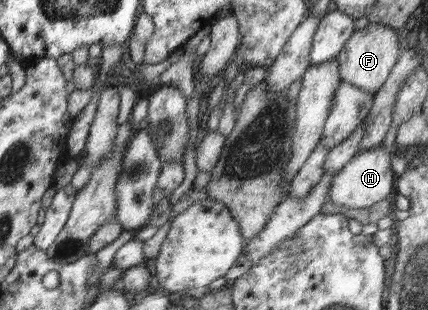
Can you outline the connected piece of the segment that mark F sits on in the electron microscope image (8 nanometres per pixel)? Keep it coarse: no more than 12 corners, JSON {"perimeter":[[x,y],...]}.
{"perimeter":[[370,23],[336,57],[340,78],[376,94],[401,51],[400,33]]}

